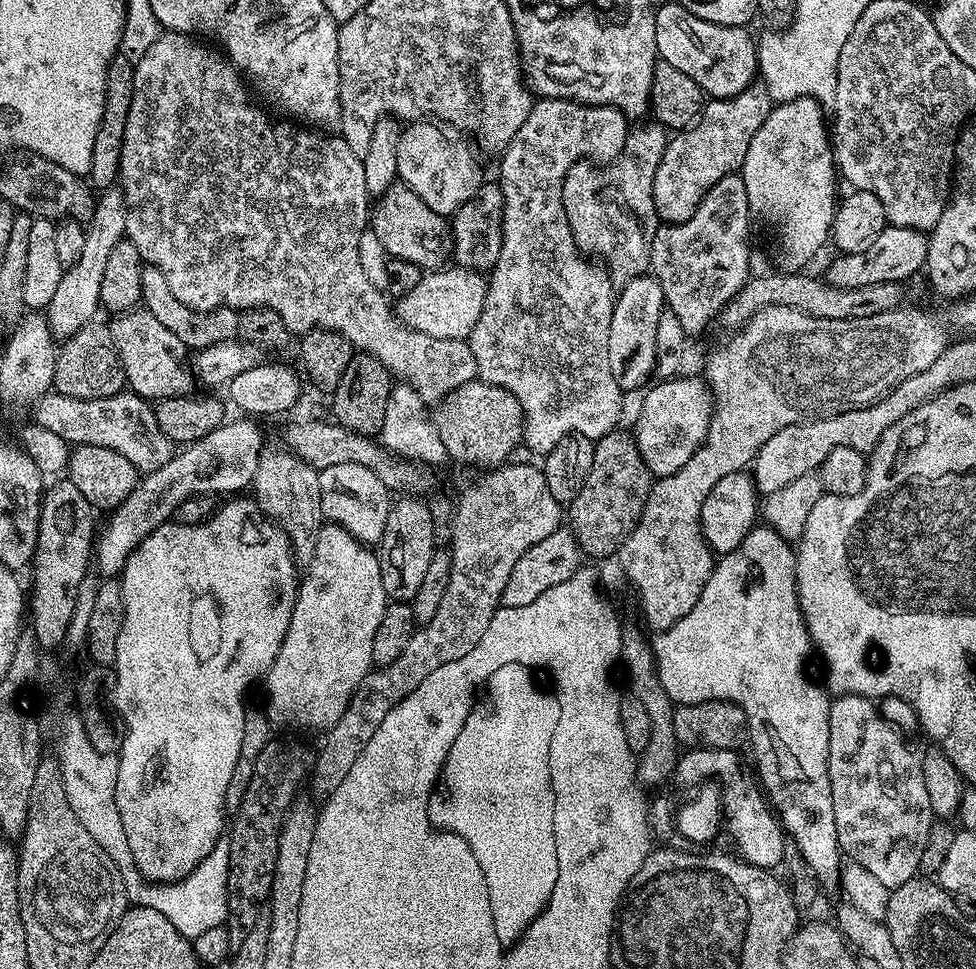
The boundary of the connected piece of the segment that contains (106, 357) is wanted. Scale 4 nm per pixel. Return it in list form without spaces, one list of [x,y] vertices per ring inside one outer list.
[[[87,322],[59,345],[54,366],[53,389],[70,398],[110,398],[125,391],[124,368],[114,346],[111,327],[107,323]]]

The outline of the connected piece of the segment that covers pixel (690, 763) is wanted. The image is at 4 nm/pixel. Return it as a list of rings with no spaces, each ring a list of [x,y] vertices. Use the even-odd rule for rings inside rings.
[[[689,748],[677,759],[674,780],[682,787],[692,789],[715,782],[723,795],[723,819],[726,821],[726,832],[728,828],[736,843],[735,851],[746,864],[776,870],[784,860],[786,833],[777,813],[770,807],[749,761],[747,764],[740,755],[739,751],[731,748]]]

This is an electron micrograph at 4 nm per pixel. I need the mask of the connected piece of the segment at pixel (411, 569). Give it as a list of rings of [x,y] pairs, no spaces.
[[[400,498],[391,505],[386,518],[386,530],[382,530],[382,538],[378,545],[380,569],[382,570],[382,586],[386,590],[389,601],[411,602],[414,594],[418,594],[418,585],[426,570],[430,567],[430,558],[437,551],[438,538],[434,525],[433,511],[418,500]]]

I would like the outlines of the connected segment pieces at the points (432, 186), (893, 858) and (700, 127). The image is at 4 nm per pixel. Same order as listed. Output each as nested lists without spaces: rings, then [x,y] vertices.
[[[412,122],[401,131],[396,174],[399,183],[414,190],[430,210],[448,218],[479,190],[482,177],[471,150],[456,140],[447,140],[445,129],[435,126],[440,127],[432,122]]]
[[[836,696],[830,703],[830,746],[828,747],[828,773],[830,774],[830,794],[834,802],[834,830],[838,834],[838,846],[841,853],[851,863],[864,867],[869,874],[874,874],[882,886],[889,890],[902,886],[906,882],[917,879],[922,862],[922,850],[926,846],[926,838],[930,834],[934,823],[934,815],[931,812],[929,795],[926,794],[925,783],[922,778],[921,757],[910,745],[904,741],[904,736],[891,724],[884,720],[882,713],[876,709],[877,701],[866,696]]]
[[[760,82],[752,83],[749,88],[742,90],[742,94],[734,94],[725,100],[709,99],[700,109],[700,119],[692,127],[677,131],[669,139],[662,154],[662,162],[658,162],[658,174],[654,174],[654,210],[657,221],[664,224],[686,222],[694,214],[698,202],[702,202],[710,186],[714,186],[714,182],[739,173],[746,162],[746,150],[750,150],[754,134],[758,134],[762,122],[766,122],[773,107],[770,94]]]

